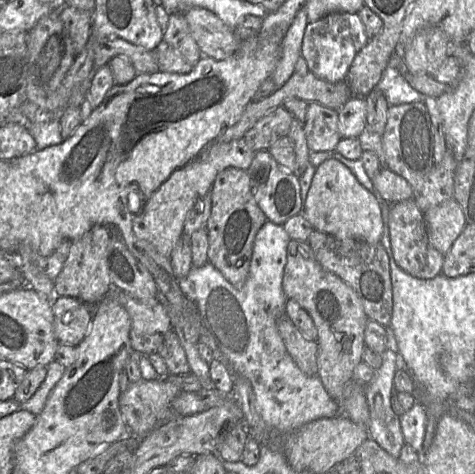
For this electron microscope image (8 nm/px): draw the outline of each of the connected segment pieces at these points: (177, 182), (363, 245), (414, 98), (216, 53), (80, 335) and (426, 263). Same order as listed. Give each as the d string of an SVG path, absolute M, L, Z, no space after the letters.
M243 138L206 146L198 156L176 169L148 198L142 209L133 218L133 231L138 239L151 243L163 256L170 257L184 233L186 216L196 200L211 190L216 176L227 167L247 170L255 151Z
M316 229L310 234L307 242L318 262L355 291L367 317L385 328L391 326L393 288L390 259L381 242L369 244L360 240L340 240Z
M389 65L384 70L376 89L381 91L389 105L425 102L426 96L414 89L401 73L400 68Z
M190 8L183 13L190 32L202 54L215 60L233 56L241 40L213 12L204 8Z
M58 296L52 301L54 315L54 334L61 343L77 346L87 335L93 313L83 301Z
M415 198L391 204L389 229L393 255L403 271L419 279L432 279L442 272L445 256L431 245L423 213Z

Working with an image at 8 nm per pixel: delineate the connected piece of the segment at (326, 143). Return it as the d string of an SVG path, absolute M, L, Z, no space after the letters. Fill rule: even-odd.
M309 102L304 131L311 152L334 152L342 139L338 131L338 110Z

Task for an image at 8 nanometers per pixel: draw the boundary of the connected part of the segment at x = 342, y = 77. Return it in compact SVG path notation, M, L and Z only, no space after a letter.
M334 12L307 24L301 55L305 58L309 71L318 78L332 83L342 82L346 80L356 55L369 40L358 13Z

